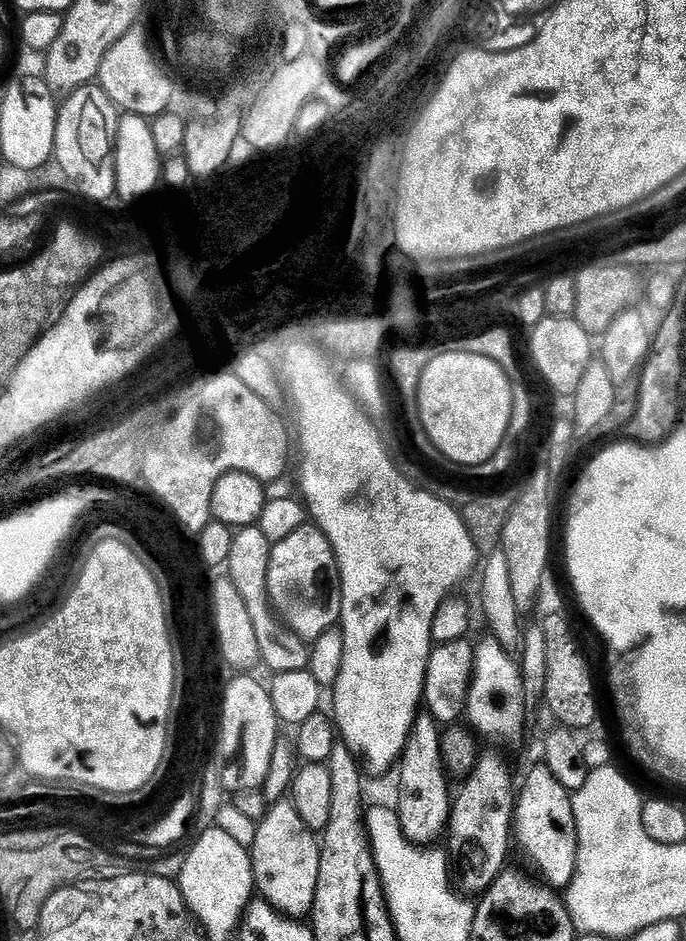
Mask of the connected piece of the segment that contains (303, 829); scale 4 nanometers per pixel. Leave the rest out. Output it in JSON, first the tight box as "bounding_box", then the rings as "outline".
{"bounding_box":[250,799,321,918],"outline":[[[291,799],[273,803],[256,825],[256,837],[250,847],[252,879],[259,899],[267,902],[287,918],[308,918],[312,915],[318,890],[321,841],[302,822]]]}

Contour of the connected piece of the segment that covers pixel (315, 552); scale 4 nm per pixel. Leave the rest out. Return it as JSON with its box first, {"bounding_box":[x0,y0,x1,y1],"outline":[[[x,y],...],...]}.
{"bounding_box":[268,523,340,642],"outline":[[[304,523],[288,538],[272,546],[268,567],[268,598],[277,616],[294,634],[306,642],[318,639],[323,632],[340,623],[340,568],[328,535],[315,523]]]}

